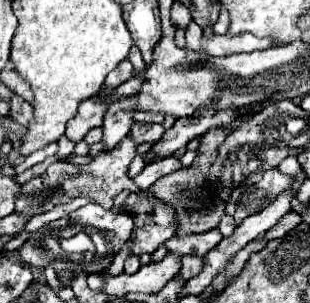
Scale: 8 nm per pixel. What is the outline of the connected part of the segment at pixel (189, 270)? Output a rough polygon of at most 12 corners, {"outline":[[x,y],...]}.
{"outline":[[181,256],[179,276],[187,280],[199,274],[203,268],[203,258]]}

